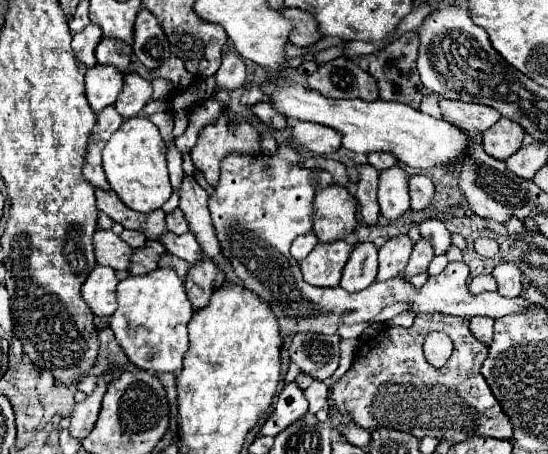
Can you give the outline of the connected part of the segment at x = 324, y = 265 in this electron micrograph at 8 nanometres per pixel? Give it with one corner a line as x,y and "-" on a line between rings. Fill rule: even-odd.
345,240
317,244
311,254
299,262
303,280
311,286
339,286
343,266
349,260
353,246

